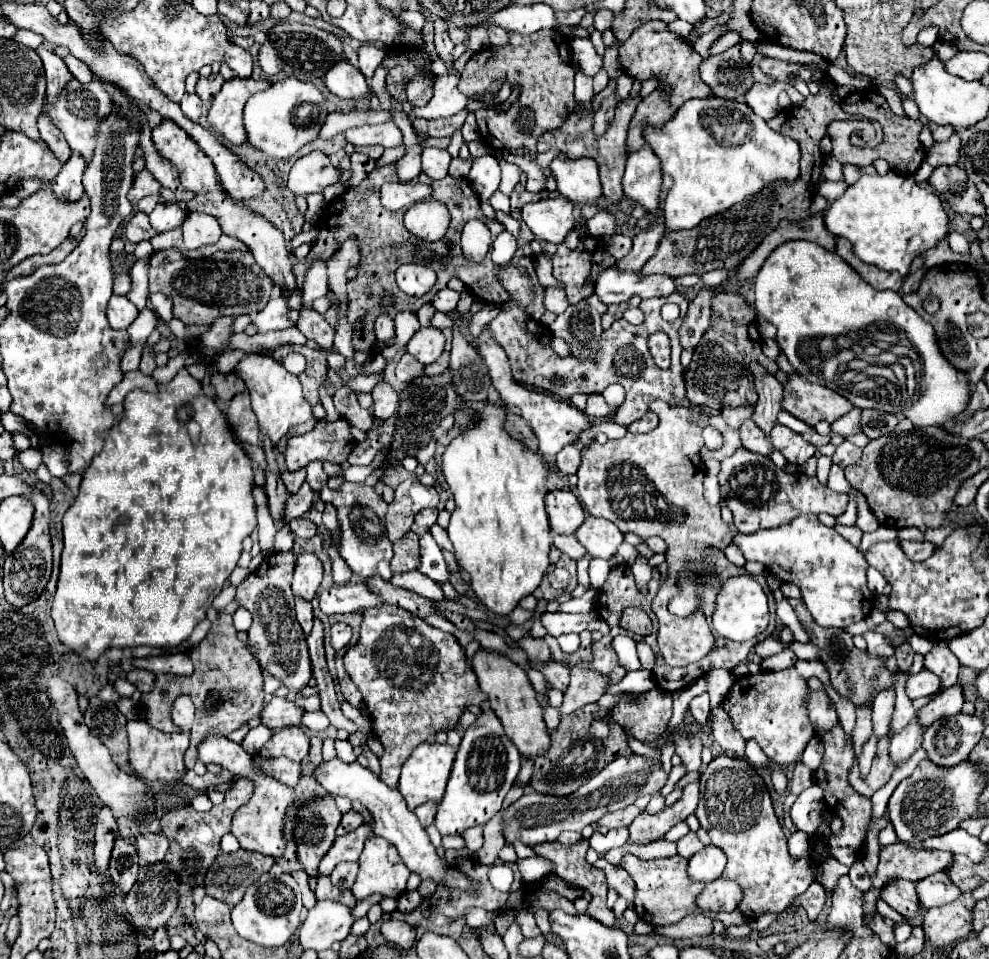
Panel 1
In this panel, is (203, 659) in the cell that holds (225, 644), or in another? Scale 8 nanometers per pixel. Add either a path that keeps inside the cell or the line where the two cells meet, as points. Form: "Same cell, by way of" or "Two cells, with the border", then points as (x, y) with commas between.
Same cell, by way of (216, 657)

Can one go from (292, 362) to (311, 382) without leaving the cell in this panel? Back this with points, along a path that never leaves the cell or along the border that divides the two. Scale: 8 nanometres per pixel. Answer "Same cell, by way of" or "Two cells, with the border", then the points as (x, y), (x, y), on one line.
Two cells, with the border (291, 351), (300, 353), (302, 354), (302, 356), (304, 356), (304, 358), (306, 358), (306, 370), (304, 370), (304, 372), (302, 372), (298, 377)

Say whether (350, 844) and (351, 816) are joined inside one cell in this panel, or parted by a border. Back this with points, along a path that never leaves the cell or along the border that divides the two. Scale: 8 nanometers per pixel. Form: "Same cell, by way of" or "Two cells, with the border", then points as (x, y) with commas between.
Two cells, with the border (337, 837), (346, 835), (348, 834), (348, 832), (353, 832), (354, 830), (356, 830), (356, 828), (359, 828), (364, 822)

